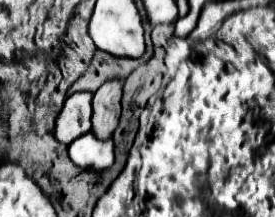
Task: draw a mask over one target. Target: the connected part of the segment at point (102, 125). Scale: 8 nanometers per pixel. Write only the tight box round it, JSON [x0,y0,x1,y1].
[93,79,123,139]

